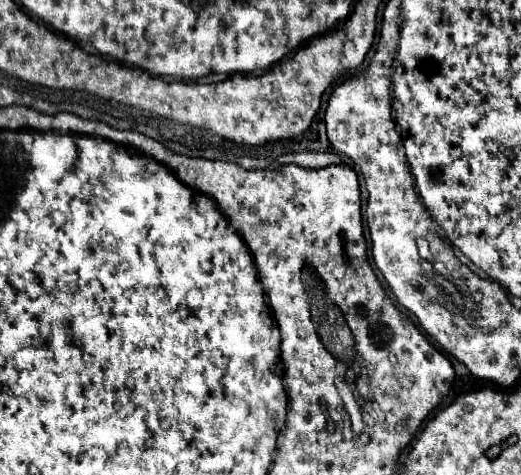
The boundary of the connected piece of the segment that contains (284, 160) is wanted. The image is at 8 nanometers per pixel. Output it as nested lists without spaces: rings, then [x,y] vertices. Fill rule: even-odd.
[[[304,151],[304,153],[288,153],[276,159],[278,165],[288,165],[294,163],[304,169],[320,169],[328,165],[338,165],[342,163],[336,153],[318,153],[318,151]]]

